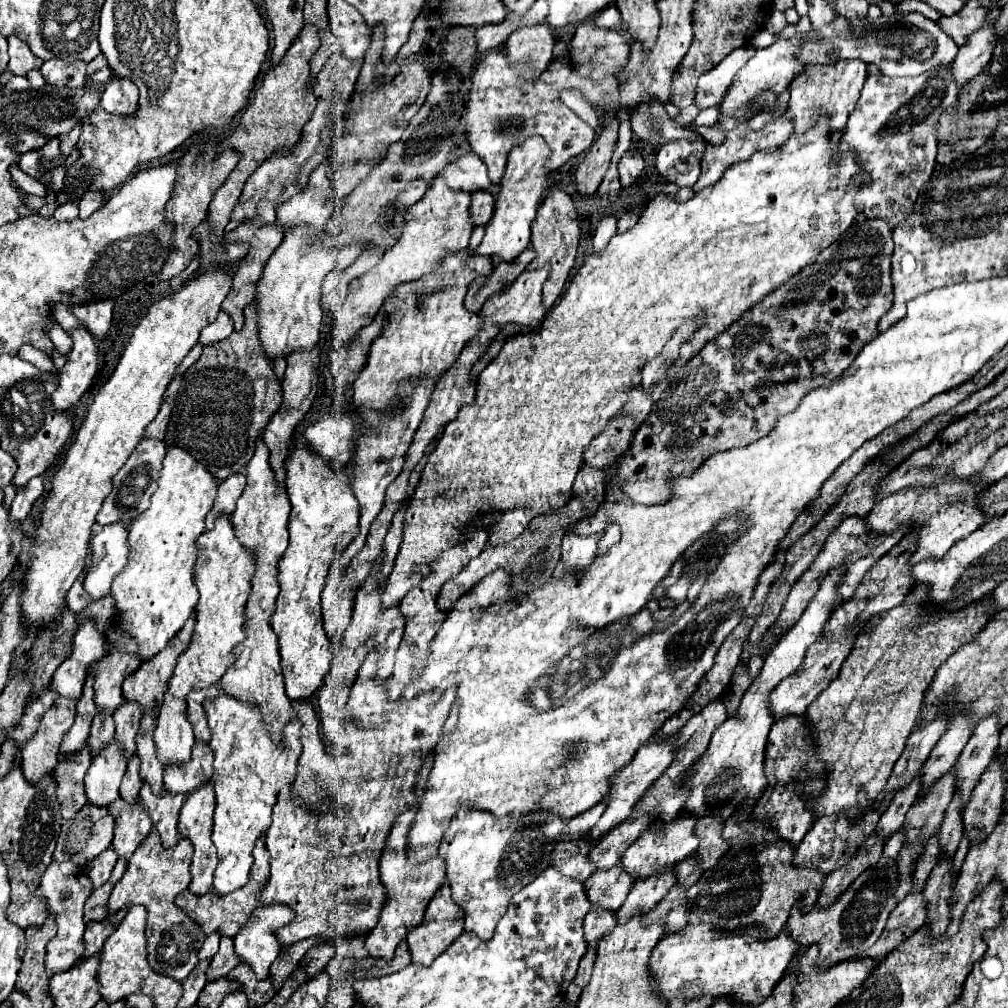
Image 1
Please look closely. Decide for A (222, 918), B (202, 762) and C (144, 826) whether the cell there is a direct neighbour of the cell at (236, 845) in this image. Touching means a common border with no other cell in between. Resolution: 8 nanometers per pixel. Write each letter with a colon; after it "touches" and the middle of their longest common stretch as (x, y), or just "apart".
A: touches (248, 874)
B: touches (212, 758)
C: apart

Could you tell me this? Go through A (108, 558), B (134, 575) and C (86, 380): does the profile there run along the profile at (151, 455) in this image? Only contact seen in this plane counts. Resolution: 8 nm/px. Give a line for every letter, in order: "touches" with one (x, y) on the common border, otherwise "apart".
A: touches (114, 522)
B: touches (156, 488)
C: apart

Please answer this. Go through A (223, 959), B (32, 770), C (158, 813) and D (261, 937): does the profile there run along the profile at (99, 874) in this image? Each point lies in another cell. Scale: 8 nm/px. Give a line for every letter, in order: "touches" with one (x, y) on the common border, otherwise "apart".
A: apart
B: apart
C: apart
D: apart

